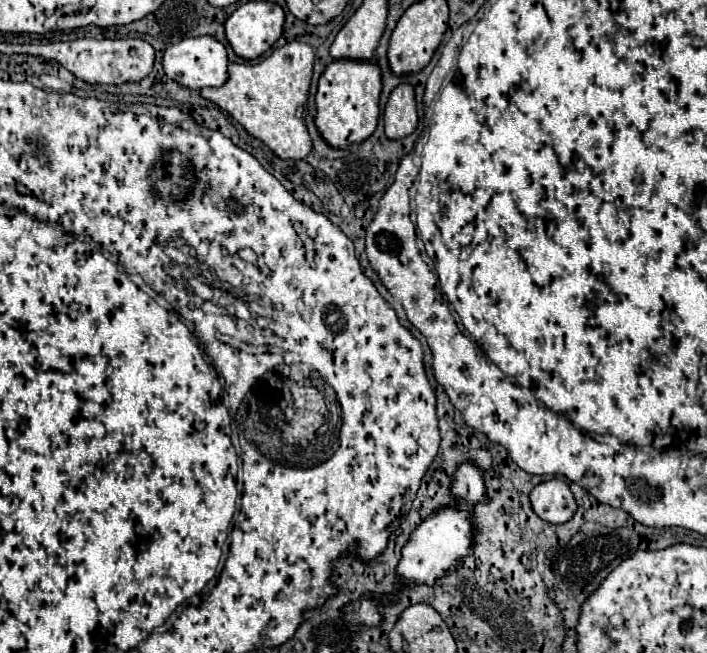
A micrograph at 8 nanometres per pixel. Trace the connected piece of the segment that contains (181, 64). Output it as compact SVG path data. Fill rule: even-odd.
M214 36L186 38L164 52L164 68L168 78L192 90L202 90L206 86L222 86L228 80L228 52L226 46Z

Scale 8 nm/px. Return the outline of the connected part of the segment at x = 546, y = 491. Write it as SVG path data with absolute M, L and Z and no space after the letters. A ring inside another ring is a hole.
M552 478L548 482L538 484L530 498L534 512L550 524L564 524L572 520L578 508L574 494L570 492L568 484L560 478Z

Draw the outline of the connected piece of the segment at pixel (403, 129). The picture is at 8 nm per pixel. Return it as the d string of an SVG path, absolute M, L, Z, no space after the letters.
M398 84L394 88L384 108L384 124L386 124L386 136L392 140L404 138L414 132L418 124L414 86Z

